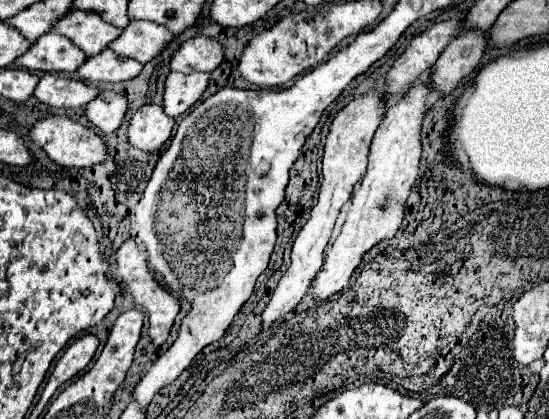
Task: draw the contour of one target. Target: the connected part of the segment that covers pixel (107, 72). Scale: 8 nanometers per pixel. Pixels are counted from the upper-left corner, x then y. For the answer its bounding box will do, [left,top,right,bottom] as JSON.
[78,49,142,83]

